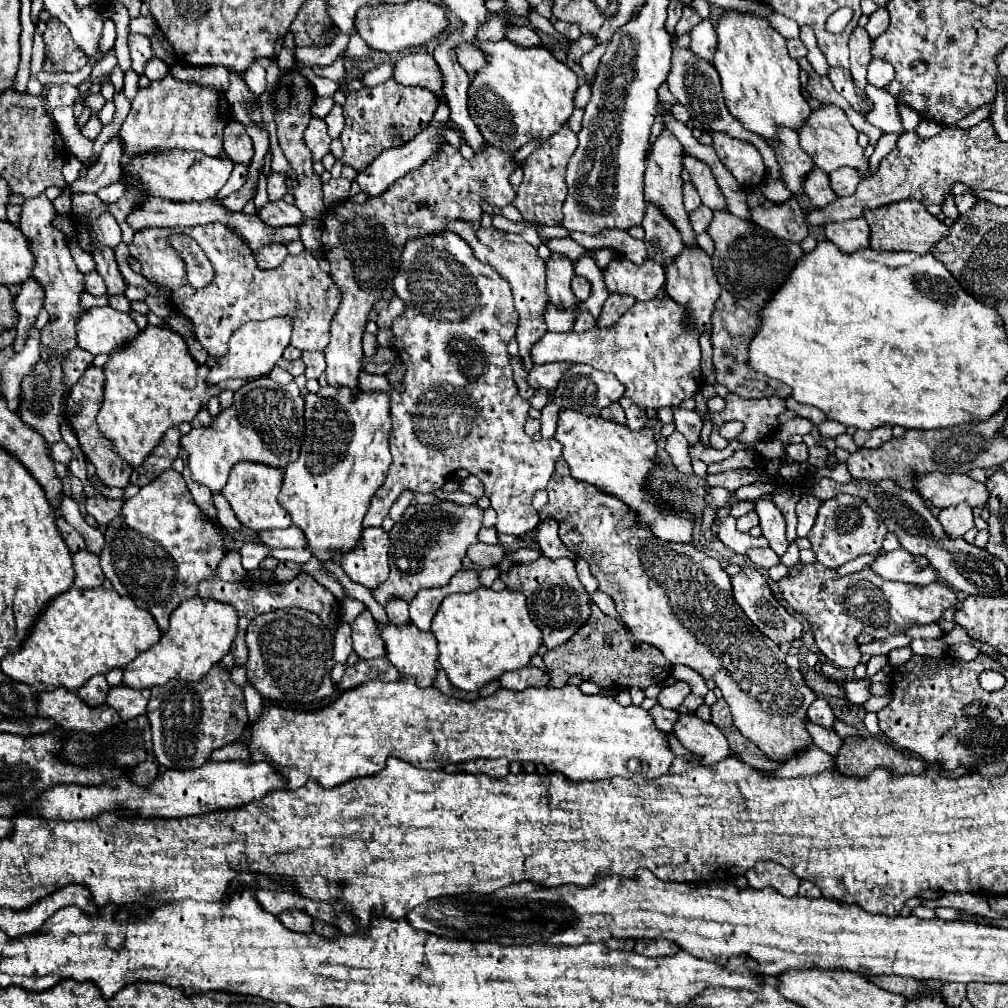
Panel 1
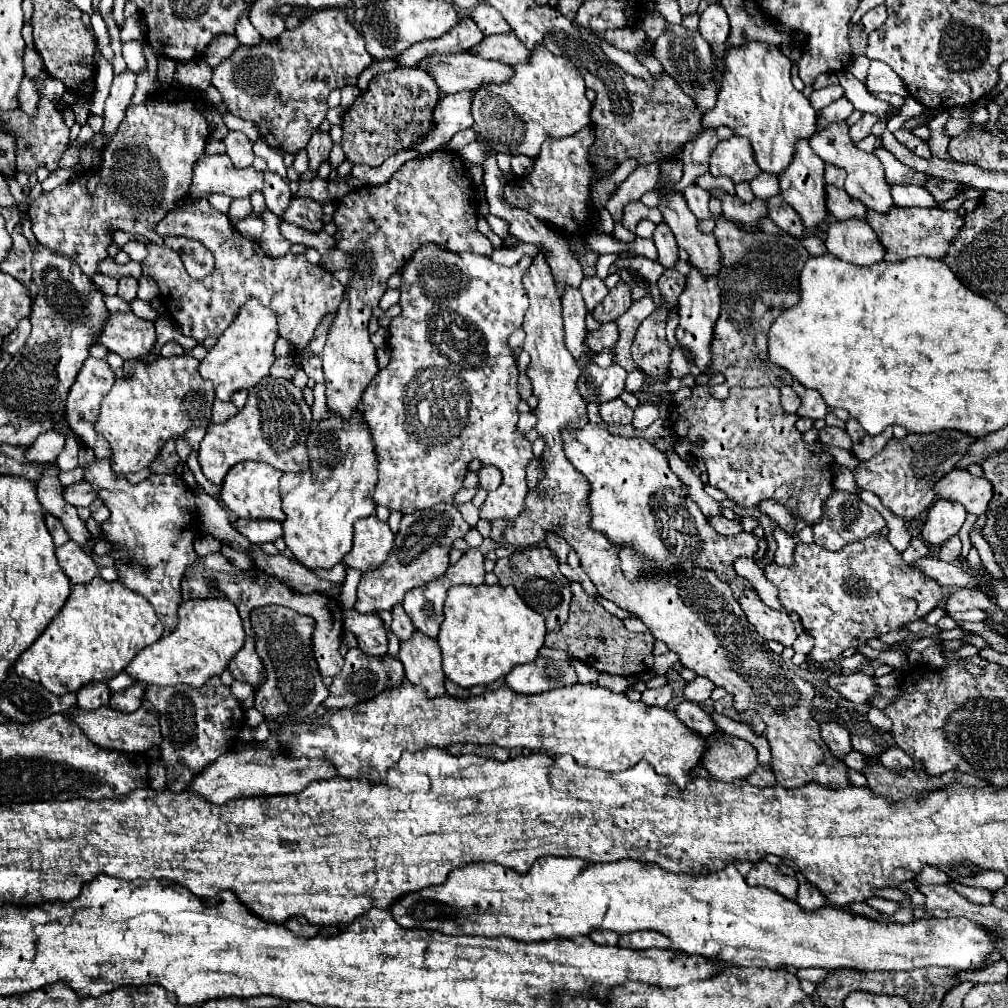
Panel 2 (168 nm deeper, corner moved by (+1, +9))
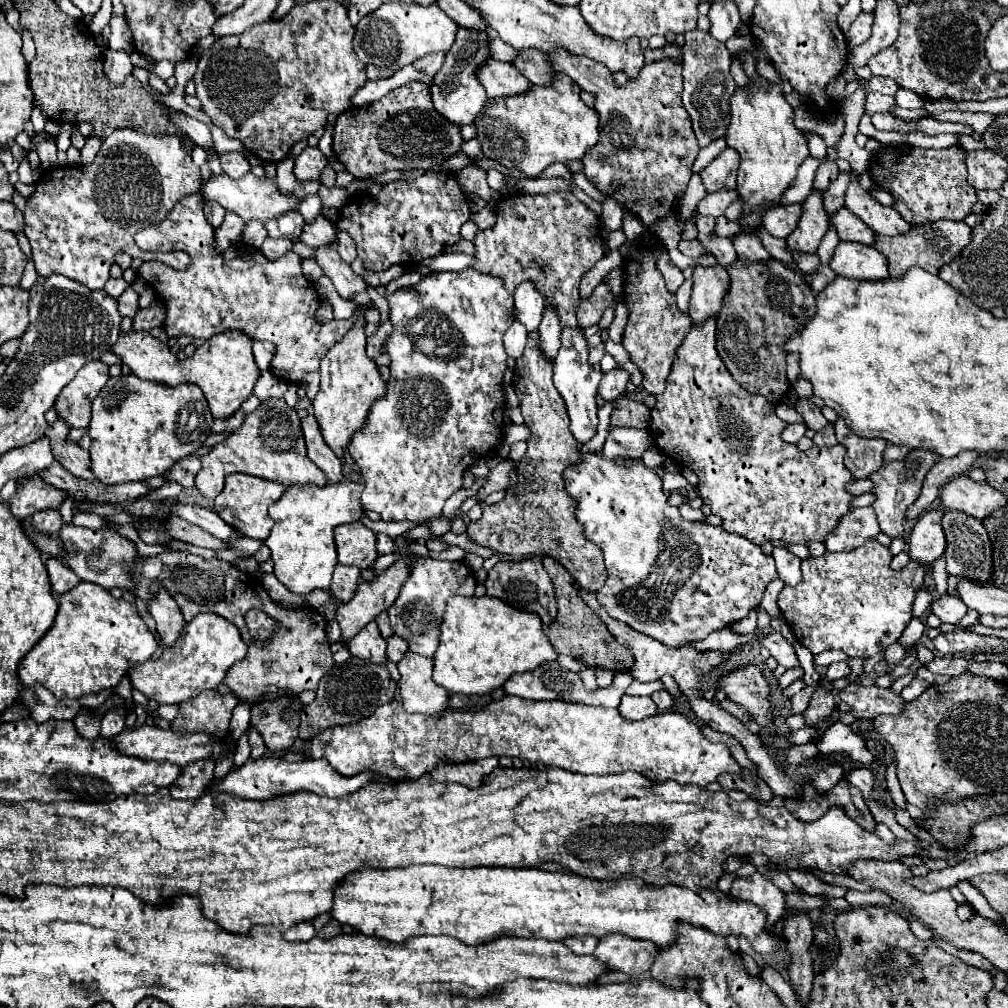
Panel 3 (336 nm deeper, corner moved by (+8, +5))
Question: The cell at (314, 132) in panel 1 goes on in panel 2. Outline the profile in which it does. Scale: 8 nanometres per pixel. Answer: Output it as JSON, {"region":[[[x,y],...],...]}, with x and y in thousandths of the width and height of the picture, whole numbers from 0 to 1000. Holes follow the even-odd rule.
{"region":[[[316,128],[311,132],[311,136],[309,136],[307,144],[305,144],[307,168],[309,168],[309,170],[314,170],[314,168],[316,168],[316,164],[318,164],[320,160],[324,160],[324,158],[326,158],[328,144],[330,144],[330,140],[328,140],[326,132],[320,132],[320,130],[316,130]]]}

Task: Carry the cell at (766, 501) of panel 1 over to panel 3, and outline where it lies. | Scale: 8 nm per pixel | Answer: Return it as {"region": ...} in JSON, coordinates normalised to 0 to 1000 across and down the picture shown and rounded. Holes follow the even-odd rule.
{"region":[[[768,543],[766,547],[766,553],[770,557],[770,563],[772,563],[772,572],[780,578],[780,580],[790,580],[796,576],[796,570],[794,570],[794,555],[790,551],[786,551],[782,545],[778,543]]]}

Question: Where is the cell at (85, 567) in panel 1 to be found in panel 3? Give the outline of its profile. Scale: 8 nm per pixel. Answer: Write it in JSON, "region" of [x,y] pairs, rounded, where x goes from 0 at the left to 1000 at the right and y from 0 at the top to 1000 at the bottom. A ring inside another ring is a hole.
{"region":[[[48,555],[46,557],[46,563],[48,563],[48,570],[50,570],[50,578],[52,578],[52,586],[56,590],[62,590],[65,586],[69,586],[71,582],[75,582],[79,578],[79,572],[69,564],[65,563],[62,557],[58,555]]]}

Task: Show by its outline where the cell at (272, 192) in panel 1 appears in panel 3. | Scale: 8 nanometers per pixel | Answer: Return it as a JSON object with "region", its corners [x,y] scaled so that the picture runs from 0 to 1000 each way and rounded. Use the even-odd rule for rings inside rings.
{"region":[[[288,209],[288,211],[280,211],[276,215],[270,215],[268,219],[262,221],[266,227],[268,235],[284,235],[284,237],[296,237],[296,233],[300,231],[300,223],[302,217],[296,209]]]}

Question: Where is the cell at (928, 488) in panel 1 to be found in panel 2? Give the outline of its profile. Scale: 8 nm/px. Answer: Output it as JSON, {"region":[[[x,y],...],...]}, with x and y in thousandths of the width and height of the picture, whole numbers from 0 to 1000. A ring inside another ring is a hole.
{"region":[[[945,465],[928,481],[928,489],[932,495],[941,495],[953,499],[959,509],[975,511],[979,509],[979,501],[985,493],[983,479],[977,473],[967,473],[961,467]]]}

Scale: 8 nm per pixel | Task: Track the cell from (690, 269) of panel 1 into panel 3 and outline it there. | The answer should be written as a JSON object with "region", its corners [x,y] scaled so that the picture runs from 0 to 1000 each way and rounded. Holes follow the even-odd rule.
{"region":[[[702,314],[696,322],[687,320],[685,330],[681,330],[675,344],[685,344],[673,348],[671,360],[679,360],[685,356],[685,378],[677,380],[677,386],[667,388],[665,374],[661,388],[651,396],[651,404],[647,406],[647,422],[645,430],[649,439],[655,443],[659,451],[669,455],[671,459],[685,463],[692,471],[692,487],[696,497],[706,505],[708,511],[718,515],[716,525],[722,529],[732,529],[744,535],[748,541],[756,541],[760,537],[778,535],[782,539],[802,539],[806,535],[817,537],[817,533],[829,523],[833,513],[843,507],[843,489],[837,485],[839,477],[845,477],[845,469],[837,461],[837,441],[827,443],[804,443],[800,447],[792,445],[792,441],[784,441],[776,438],[776,426],[780,420],[770,412],[768,402],[760,398],[756,392],[740,390],[722,370],[716,356],[710,350],[710,316]]]}

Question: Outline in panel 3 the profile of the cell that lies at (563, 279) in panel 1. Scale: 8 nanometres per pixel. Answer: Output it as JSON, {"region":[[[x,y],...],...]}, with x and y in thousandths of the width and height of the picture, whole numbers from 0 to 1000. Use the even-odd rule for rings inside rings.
{"region":[[[558,324],[558,344],[554,348],[554,354],[550,356],[550,382],[562,398],[562,406],[567,418],[565,428],[569,430],[573,439],[585,438],[591,432],[591,424],[593,424],[591,386],[597,376],[597,370],[589,368],[589,364],[583,360],[583,354],[585,354],[585,344],[577,328],[573,324]]]}

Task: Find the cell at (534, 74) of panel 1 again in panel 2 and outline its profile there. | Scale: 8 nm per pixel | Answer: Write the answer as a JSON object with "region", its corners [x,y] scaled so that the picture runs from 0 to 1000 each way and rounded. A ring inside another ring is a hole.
{"region":[[[529,49],[525,64],[513,64],[511,76],[501,84],[481,84],[469,96],[469,116],[477,138],[493,152],[523,154],[531,158],[539,140],[570,134],[586,124],[586,102],[580,96],[580,80],[572,66],[561,59]]]}

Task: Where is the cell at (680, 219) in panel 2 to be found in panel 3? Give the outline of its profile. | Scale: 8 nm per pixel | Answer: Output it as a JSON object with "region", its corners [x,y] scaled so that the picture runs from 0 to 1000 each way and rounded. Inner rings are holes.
{"region":[[[688,263],[687,271],[687,295],[685,295],[685,309],[688,320],[696,320],[702,314],[712,313],[716,305],[716,295],[724,283],[724,275],[716,263],[696,265]]]}

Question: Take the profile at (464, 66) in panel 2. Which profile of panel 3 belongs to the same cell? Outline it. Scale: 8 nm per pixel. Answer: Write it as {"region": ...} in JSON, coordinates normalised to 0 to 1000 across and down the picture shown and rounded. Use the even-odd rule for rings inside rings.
{"region":[[[486,59],[474,72],[470,72],[478,86],[482,88],[484,96],[500,96],[500,94],[514,94],[526,86],[526,80],[512,70],[508,63]]]}

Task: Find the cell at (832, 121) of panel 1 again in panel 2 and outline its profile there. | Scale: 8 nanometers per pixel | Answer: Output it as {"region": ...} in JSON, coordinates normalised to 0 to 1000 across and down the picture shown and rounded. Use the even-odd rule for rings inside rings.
{"region":[[[838,120],[826,122],[826,124],[818,126],[816,130],[811,130],[809,136],[803,140],[803,144],[818,162],[836,166],[840,170],[840,178],[838,178],[838,186],[836,188],[844,195],[854,199],[864,209],[882,211],[882,207],[886,205],[886,197],[884,197],[884,186],[880,184],[878,174],[876,174],[876,164],[866,152],[858,152],[858,150],[848,146],[846,138],[842,136],[842,126],[838,124]]]}

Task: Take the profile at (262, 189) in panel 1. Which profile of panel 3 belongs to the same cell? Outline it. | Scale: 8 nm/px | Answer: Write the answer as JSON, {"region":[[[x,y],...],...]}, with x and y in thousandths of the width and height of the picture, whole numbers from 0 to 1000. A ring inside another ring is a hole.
{"region":[[[264,235],[264,239],[260,241],[258,249],[266,255],[266,257],[276,257],[280,253],[284,253],[288,247],[290,247],[290,239],[288,237],[270,237],[270,235]]]}

